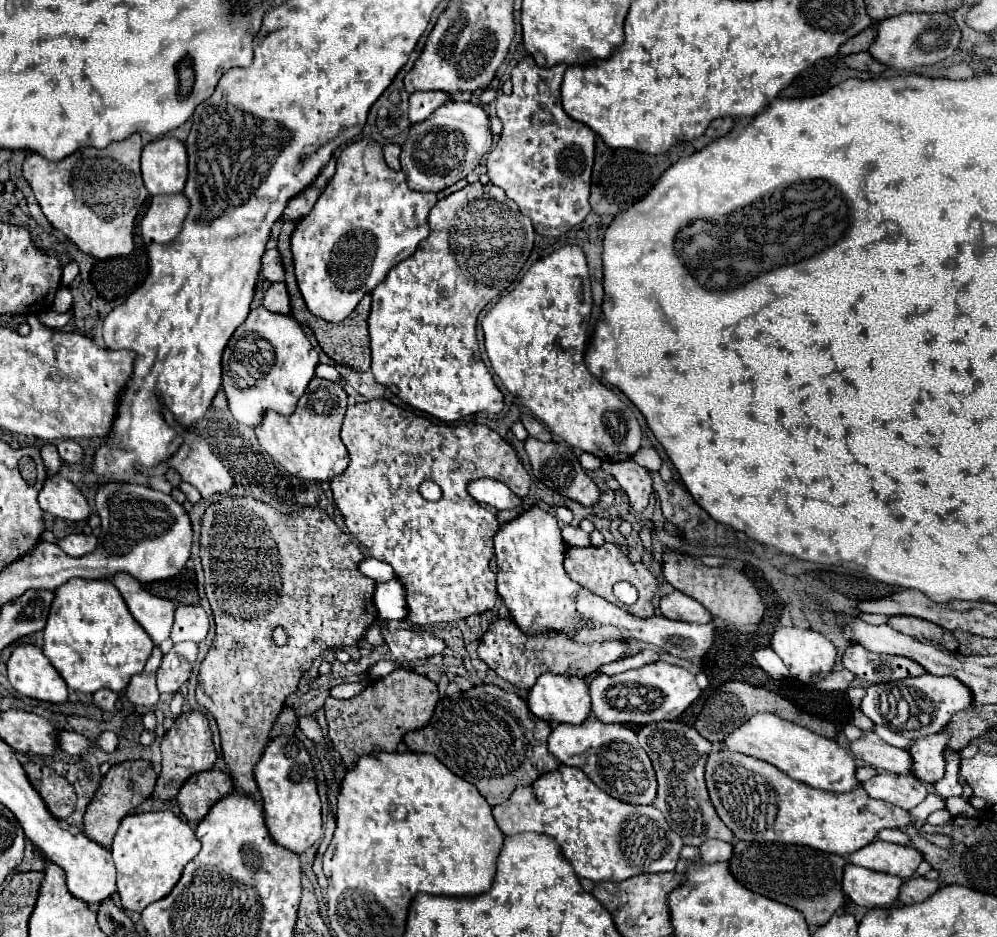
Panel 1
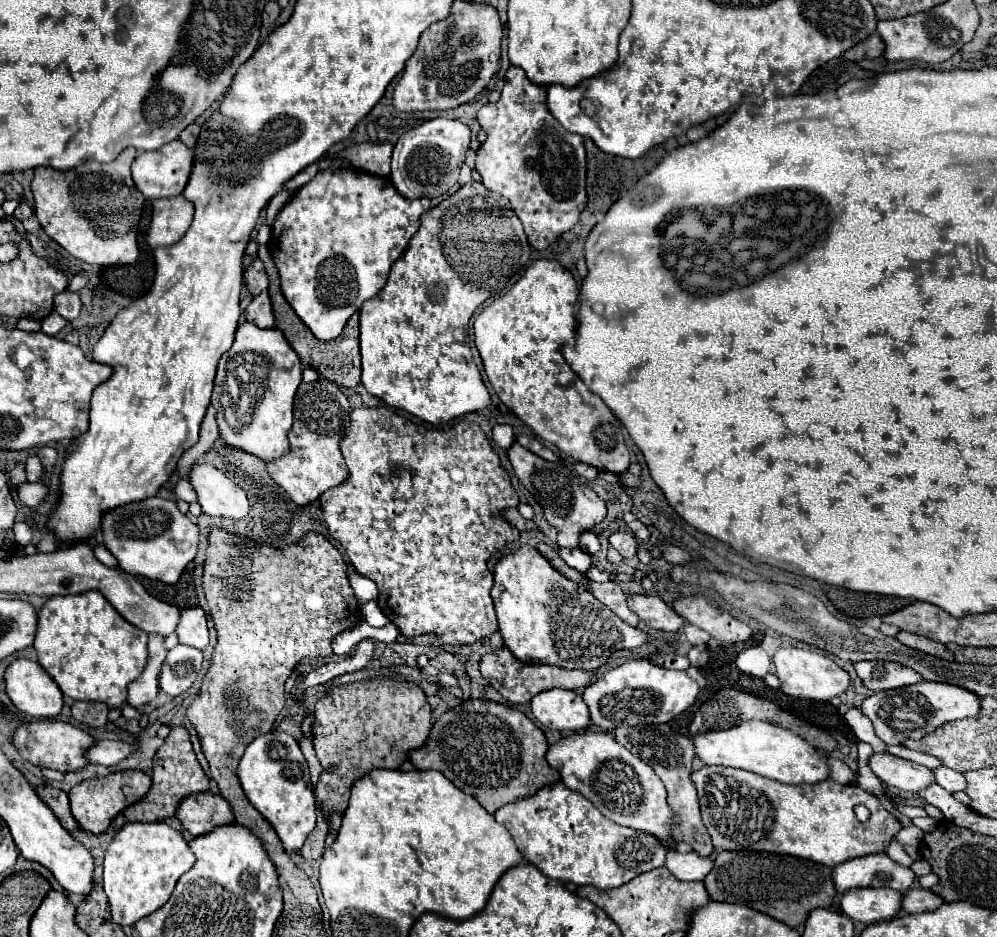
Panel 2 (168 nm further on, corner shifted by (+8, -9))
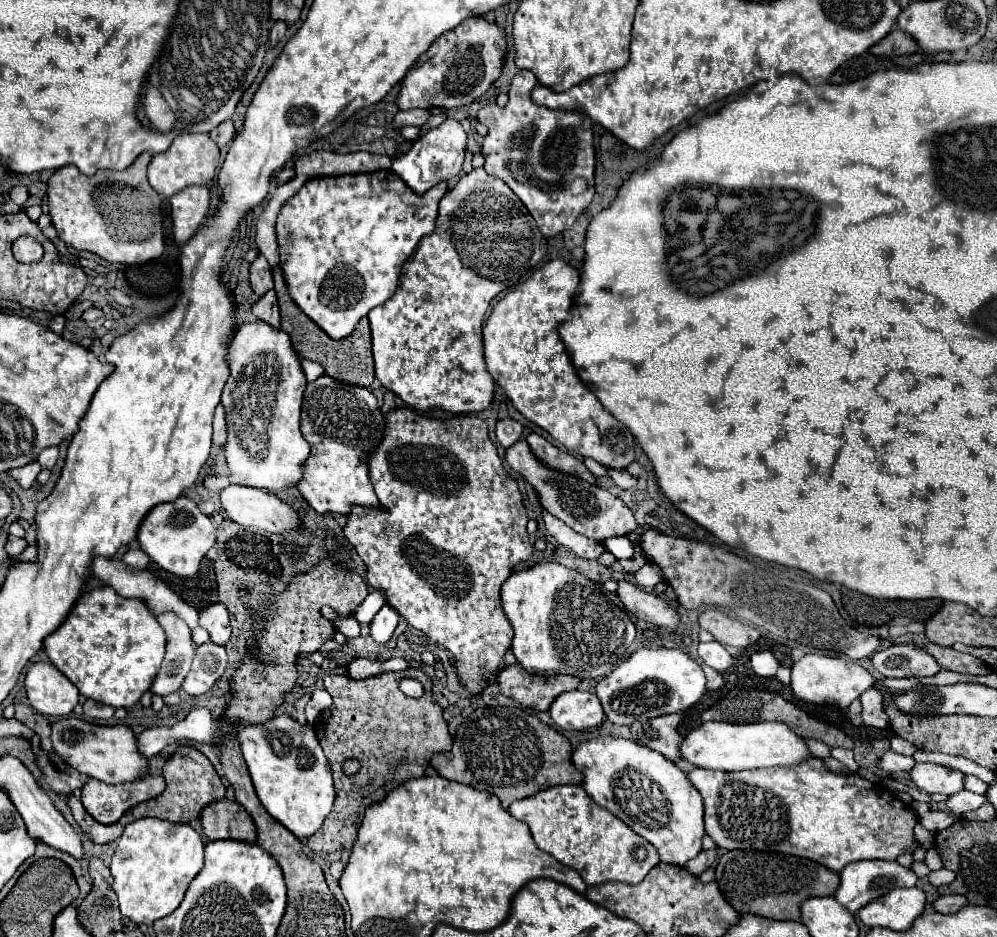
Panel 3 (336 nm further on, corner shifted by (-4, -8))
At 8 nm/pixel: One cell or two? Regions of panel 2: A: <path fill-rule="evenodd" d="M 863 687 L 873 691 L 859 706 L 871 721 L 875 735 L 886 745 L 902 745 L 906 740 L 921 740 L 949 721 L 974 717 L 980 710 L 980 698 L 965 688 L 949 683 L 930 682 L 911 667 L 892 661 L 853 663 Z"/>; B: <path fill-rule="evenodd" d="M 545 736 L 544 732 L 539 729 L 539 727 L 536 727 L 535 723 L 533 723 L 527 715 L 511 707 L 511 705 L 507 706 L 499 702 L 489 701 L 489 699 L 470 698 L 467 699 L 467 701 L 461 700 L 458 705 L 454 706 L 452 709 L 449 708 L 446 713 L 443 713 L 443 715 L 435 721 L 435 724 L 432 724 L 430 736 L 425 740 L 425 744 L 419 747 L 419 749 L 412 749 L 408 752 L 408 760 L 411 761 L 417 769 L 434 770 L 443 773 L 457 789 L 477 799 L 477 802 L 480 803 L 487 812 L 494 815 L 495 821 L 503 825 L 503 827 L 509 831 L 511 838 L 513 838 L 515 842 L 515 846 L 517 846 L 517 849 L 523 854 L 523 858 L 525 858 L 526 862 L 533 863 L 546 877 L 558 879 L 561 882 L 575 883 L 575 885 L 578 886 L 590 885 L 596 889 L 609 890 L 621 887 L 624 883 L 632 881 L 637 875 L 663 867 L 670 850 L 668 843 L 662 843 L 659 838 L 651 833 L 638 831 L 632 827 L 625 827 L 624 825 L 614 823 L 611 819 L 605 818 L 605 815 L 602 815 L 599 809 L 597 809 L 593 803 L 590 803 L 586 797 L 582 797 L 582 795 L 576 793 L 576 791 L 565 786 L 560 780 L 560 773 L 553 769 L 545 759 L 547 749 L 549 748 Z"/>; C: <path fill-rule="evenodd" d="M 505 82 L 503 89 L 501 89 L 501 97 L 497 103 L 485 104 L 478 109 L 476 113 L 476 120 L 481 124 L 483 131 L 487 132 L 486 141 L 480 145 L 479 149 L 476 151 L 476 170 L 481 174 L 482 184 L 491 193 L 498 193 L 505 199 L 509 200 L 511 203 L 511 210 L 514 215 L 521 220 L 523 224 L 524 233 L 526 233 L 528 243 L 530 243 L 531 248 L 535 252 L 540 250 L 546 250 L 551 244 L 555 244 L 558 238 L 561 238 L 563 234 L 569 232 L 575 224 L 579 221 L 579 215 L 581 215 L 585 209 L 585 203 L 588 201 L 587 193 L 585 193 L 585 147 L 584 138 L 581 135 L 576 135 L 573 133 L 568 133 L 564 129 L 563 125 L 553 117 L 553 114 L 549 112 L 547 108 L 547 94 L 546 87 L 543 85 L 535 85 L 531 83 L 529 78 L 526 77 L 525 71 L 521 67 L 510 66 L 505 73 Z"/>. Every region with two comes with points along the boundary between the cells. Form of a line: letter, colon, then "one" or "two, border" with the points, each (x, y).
A: two, border (922, 680), (897, 688), (873, 692)
B: two, border (560, 780), (545, 784), (529, 796), (507, 802), (494, 814)
C: one

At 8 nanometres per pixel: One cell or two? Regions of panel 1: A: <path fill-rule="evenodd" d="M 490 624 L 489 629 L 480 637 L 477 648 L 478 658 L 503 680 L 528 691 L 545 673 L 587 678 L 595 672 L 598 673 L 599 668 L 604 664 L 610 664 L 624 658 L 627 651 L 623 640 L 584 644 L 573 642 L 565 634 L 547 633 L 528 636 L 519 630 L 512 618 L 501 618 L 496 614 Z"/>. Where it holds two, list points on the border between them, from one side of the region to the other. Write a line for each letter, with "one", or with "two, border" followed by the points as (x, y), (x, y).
A: one

